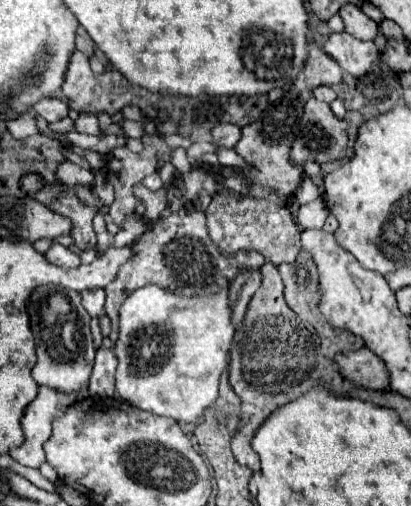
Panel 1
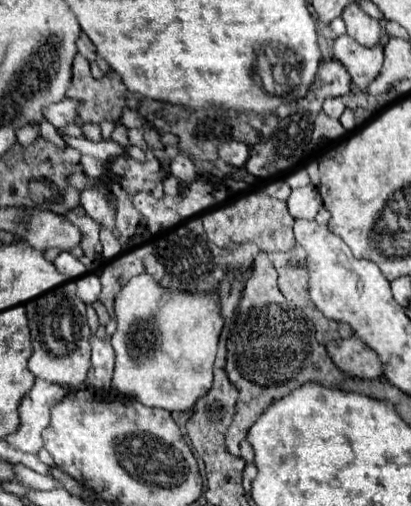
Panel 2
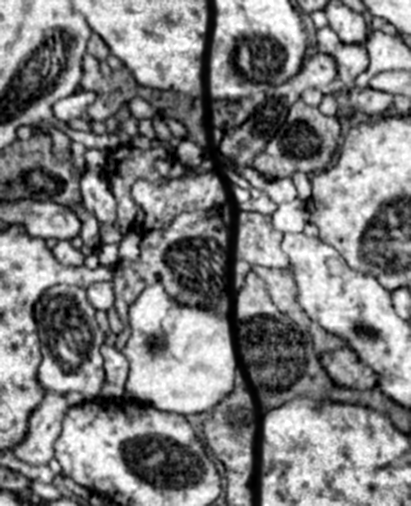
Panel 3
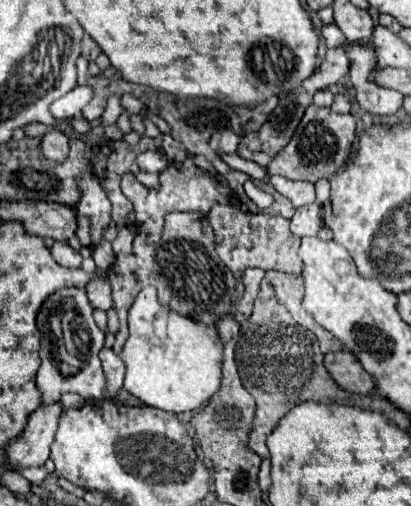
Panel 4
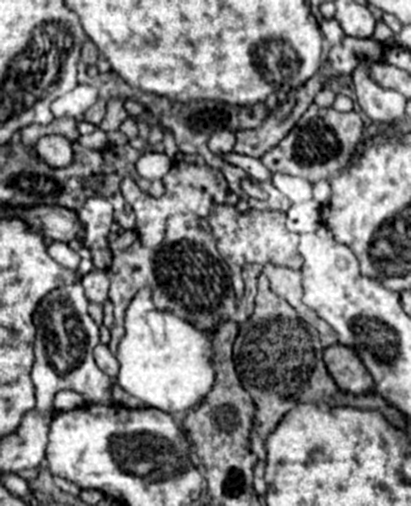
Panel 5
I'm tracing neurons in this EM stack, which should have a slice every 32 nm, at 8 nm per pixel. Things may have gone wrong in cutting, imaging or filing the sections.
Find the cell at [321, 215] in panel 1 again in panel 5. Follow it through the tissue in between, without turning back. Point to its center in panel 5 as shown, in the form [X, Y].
[303, 218]

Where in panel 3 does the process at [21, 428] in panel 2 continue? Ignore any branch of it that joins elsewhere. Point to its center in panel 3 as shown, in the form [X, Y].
[37, 449]

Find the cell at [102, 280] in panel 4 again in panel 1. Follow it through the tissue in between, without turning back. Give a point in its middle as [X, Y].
[93, 300]

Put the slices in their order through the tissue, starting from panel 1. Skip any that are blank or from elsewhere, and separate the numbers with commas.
1, 2, 3, 4, 5

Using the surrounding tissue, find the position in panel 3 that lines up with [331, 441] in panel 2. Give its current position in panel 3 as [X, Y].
[322, 448]

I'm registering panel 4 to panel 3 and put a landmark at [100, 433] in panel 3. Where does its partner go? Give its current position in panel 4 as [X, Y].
[96, 434]

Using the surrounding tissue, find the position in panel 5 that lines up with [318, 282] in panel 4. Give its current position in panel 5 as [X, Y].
[319, 277]

